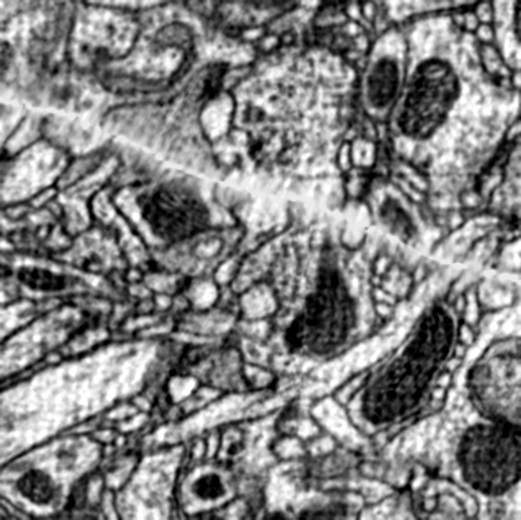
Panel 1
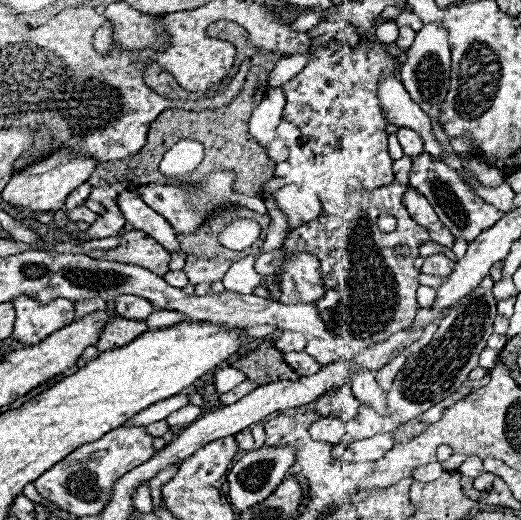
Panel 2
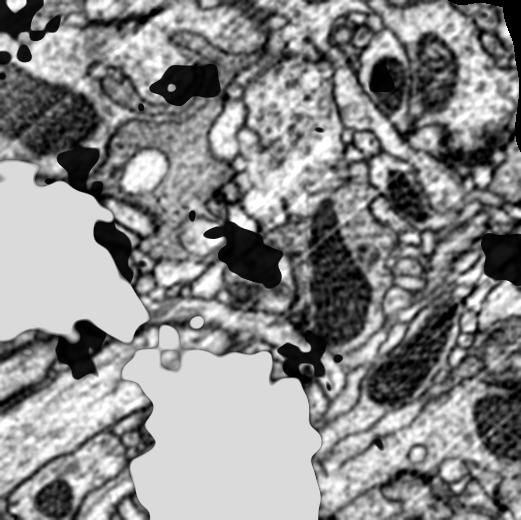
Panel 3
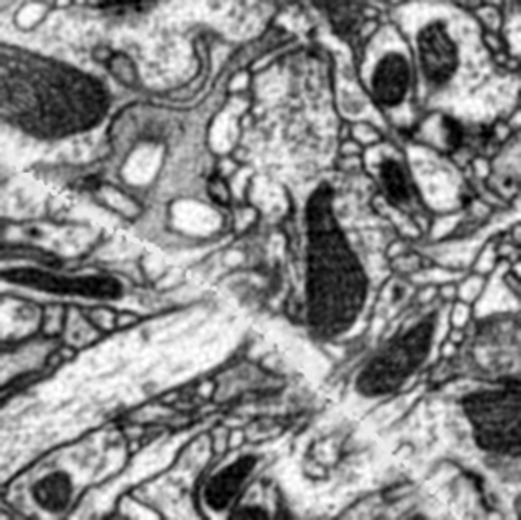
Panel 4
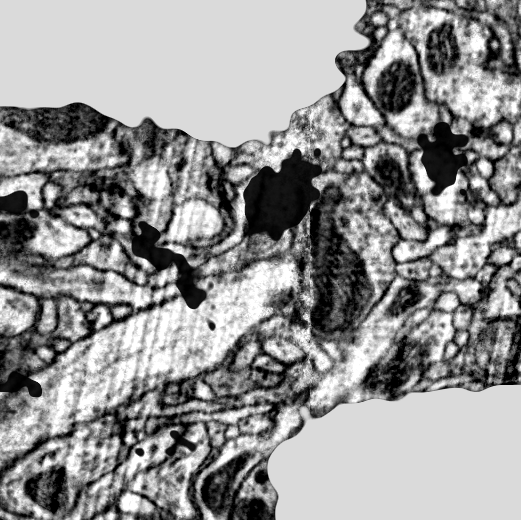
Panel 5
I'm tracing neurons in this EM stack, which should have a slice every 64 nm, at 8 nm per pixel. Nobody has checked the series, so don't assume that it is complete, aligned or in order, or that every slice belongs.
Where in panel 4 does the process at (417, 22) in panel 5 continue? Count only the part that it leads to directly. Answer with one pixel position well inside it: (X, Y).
(455, 71)

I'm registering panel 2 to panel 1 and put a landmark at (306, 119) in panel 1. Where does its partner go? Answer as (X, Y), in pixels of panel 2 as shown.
(355, 111)

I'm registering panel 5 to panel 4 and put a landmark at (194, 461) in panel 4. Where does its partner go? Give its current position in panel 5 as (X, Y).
(189, 456)

